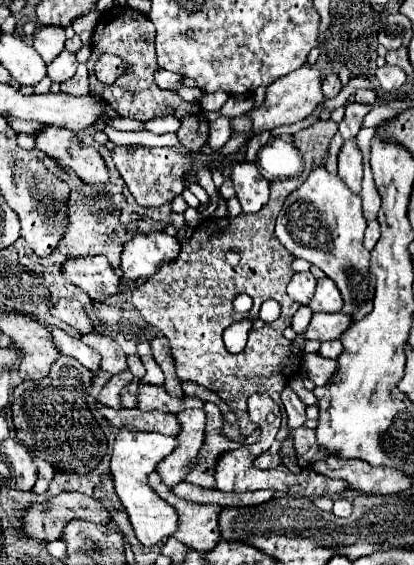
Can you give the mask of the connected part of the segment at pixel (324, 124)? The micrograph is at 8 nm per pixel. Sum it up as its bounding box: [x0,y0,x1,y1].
[134,119,338,447]

